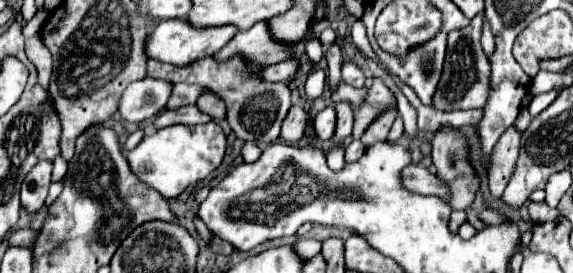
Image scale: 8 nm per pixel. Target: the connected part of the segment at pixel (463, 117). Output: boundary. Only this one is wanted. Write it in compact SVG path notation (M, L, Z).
M390 74L396 85L399 85L399 89L407 95L409 103L417 109L417 125L419 125L419 131L423 133L433 133L437 129L445 129L445 127L465 127L465 125L471 125L469 121L469 111L453 111L453 113L445 113L445 111L437 111L429 105L423 105L419 101L419 97L415 95L415 91L405 85L399 77L396 75Z

